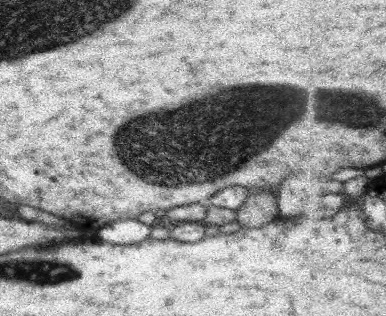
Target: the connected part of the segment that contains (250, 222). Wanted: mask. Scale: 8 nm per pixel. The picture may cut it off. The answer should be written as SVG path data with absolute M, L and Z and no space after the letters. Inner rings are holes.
M274 189L250 191L246 202L235 212L241 228L260 228L279 217L274 196Z

